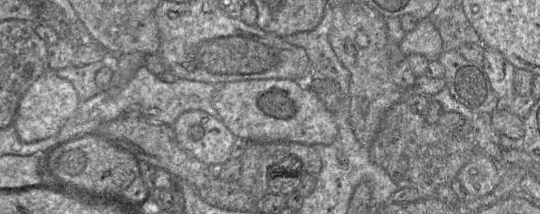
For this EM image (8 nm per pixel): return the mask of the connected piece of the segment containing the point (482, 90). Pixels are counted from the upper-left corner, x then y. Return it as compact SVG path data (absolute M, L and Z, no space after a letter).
M457 50L443 51L437 59L444 68L444 80L452 97L476 115L491 115L501 107L481 63L466 60Z

